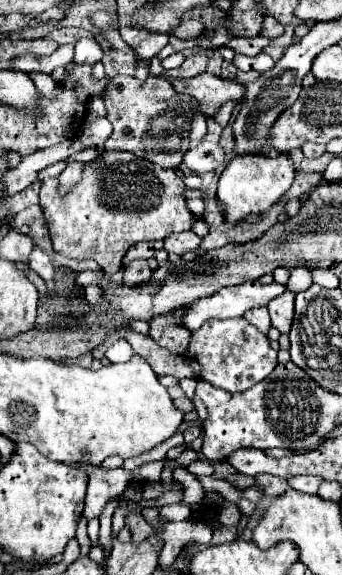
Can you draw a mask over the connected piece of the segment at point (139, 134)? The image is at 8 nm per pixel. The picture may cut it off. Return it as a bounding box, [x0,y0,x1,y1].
[103,75,207,169]

